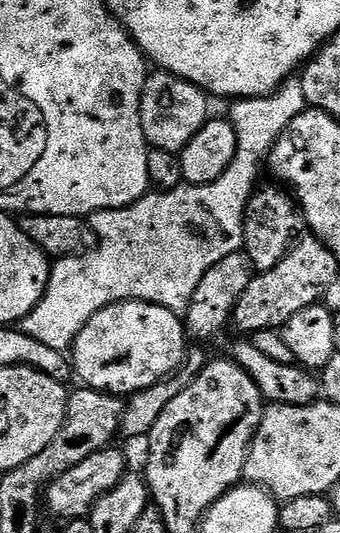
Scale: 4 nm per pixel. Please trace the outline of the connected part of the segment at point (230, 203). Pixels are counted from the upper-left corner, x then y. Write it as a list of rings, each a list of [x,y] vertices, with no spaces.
[[[293,76],[283,82],[273,94],[265,98],[242,98],[231,103],[226,113],[236,133],[236,151],[230,168],[218,176],[216,182],[205,186],[181,184],[164,193],[149,192],[139,198],[133,206],[123,206],[117,210],[100,210],[90,218],[90,230],[96,233],[96,247],[89,254],[85,252],[69,254],[51,263],[52,271],[42,300],[22,320],[23,333],[33,338],[37,347],[67,351],[82,328],[102,308],[113,306],[115,302],[149,302],[181,316],[187,315],[188,305],[194,296],[194,288],[202,284],[202,276],[231,254],[244,249],[244,209],[250,196],[257,189],[256,177],[260,166],[265,165],[274,144],[287,130],[294,119],[308,106],[306,92],[302,92],[299,77]]]

